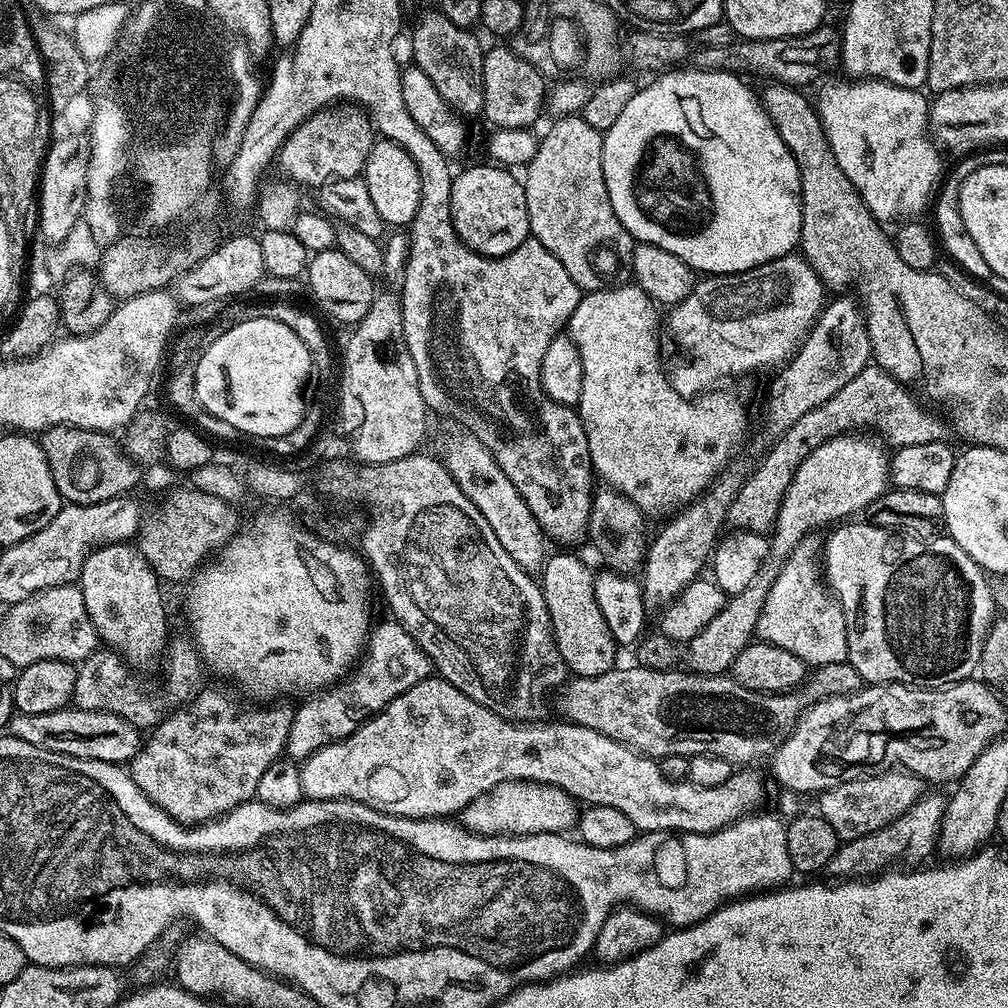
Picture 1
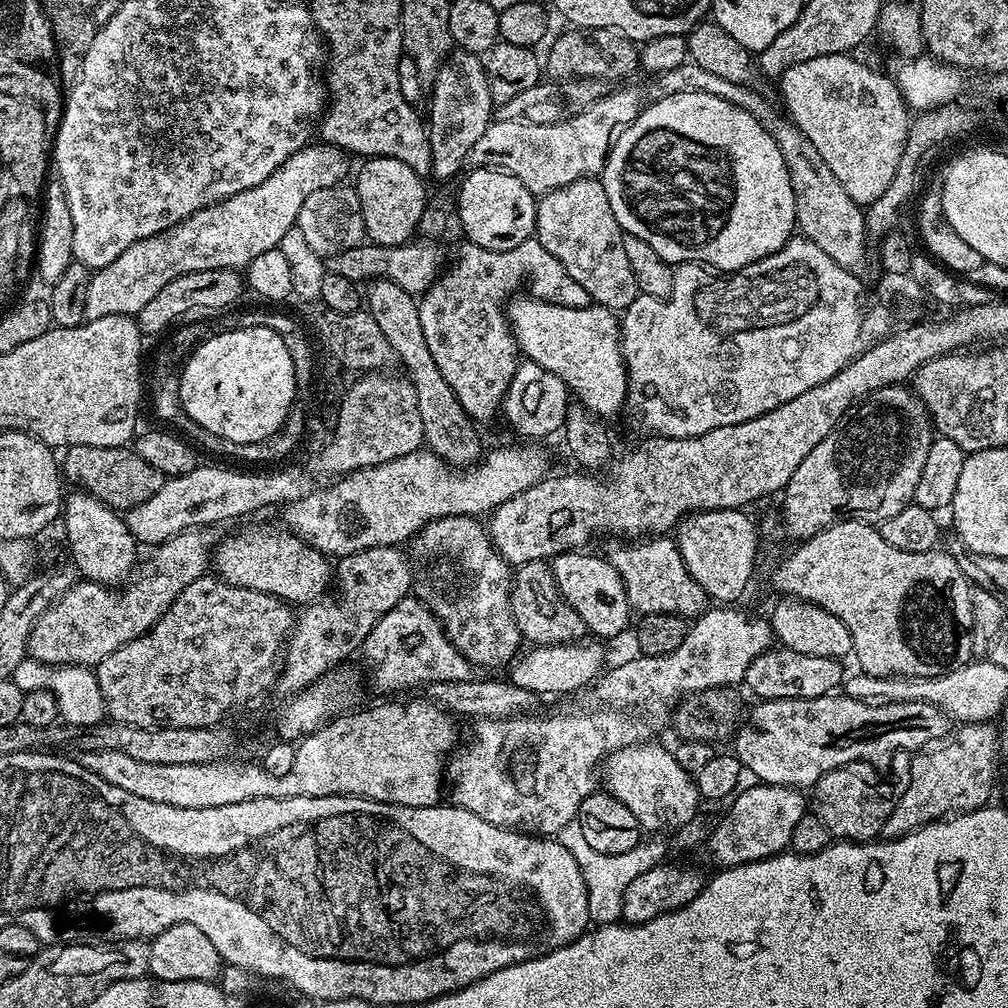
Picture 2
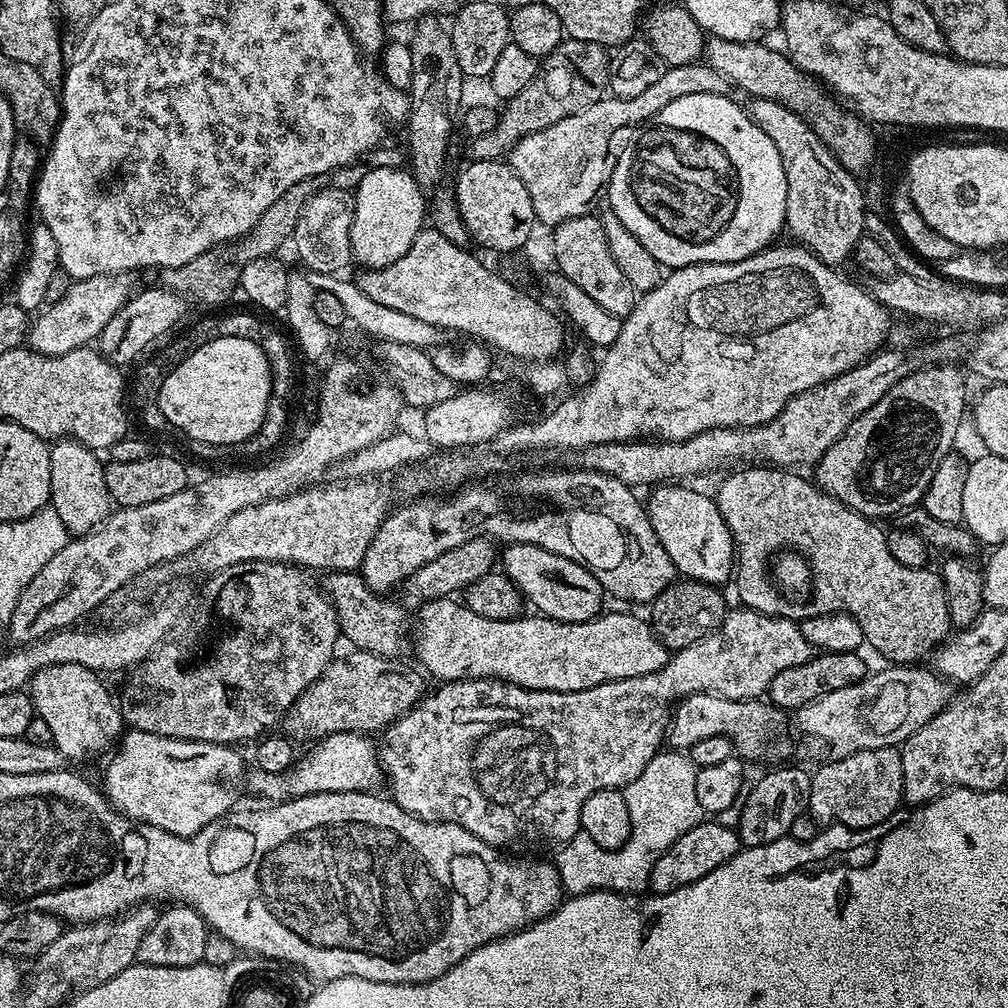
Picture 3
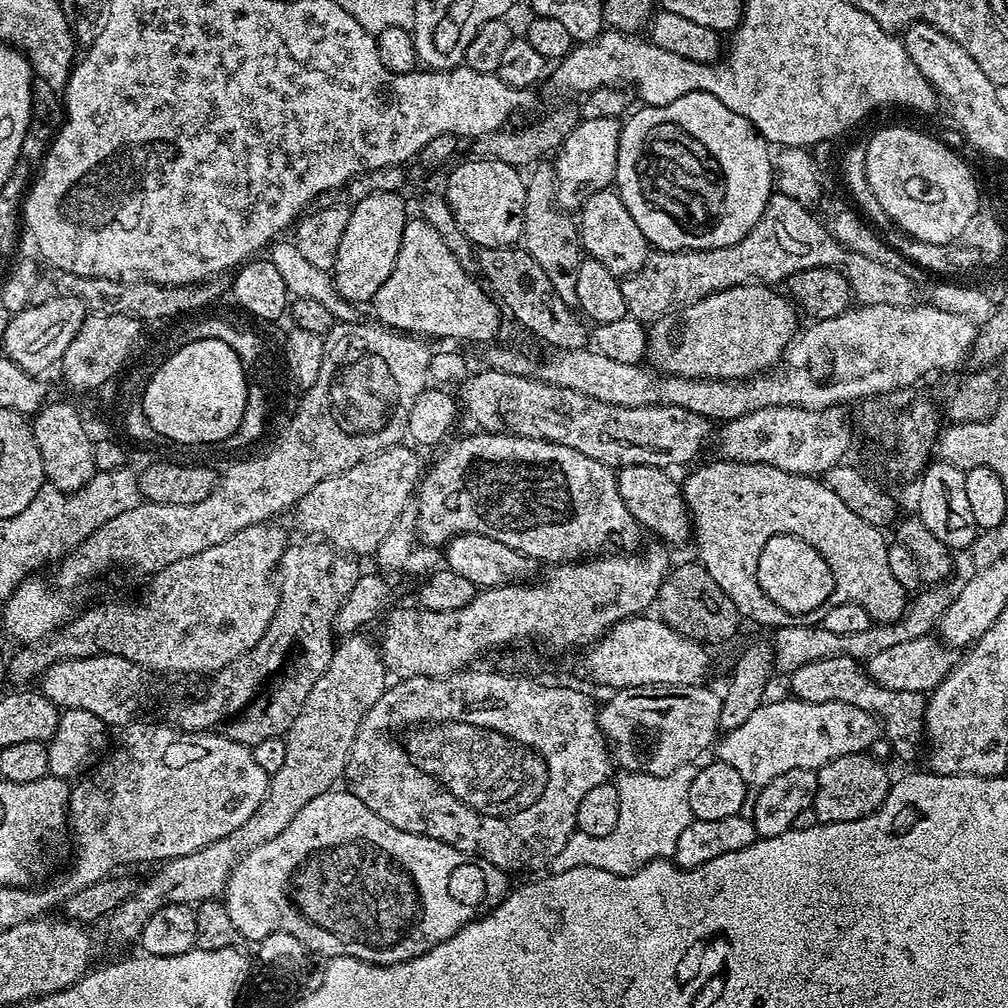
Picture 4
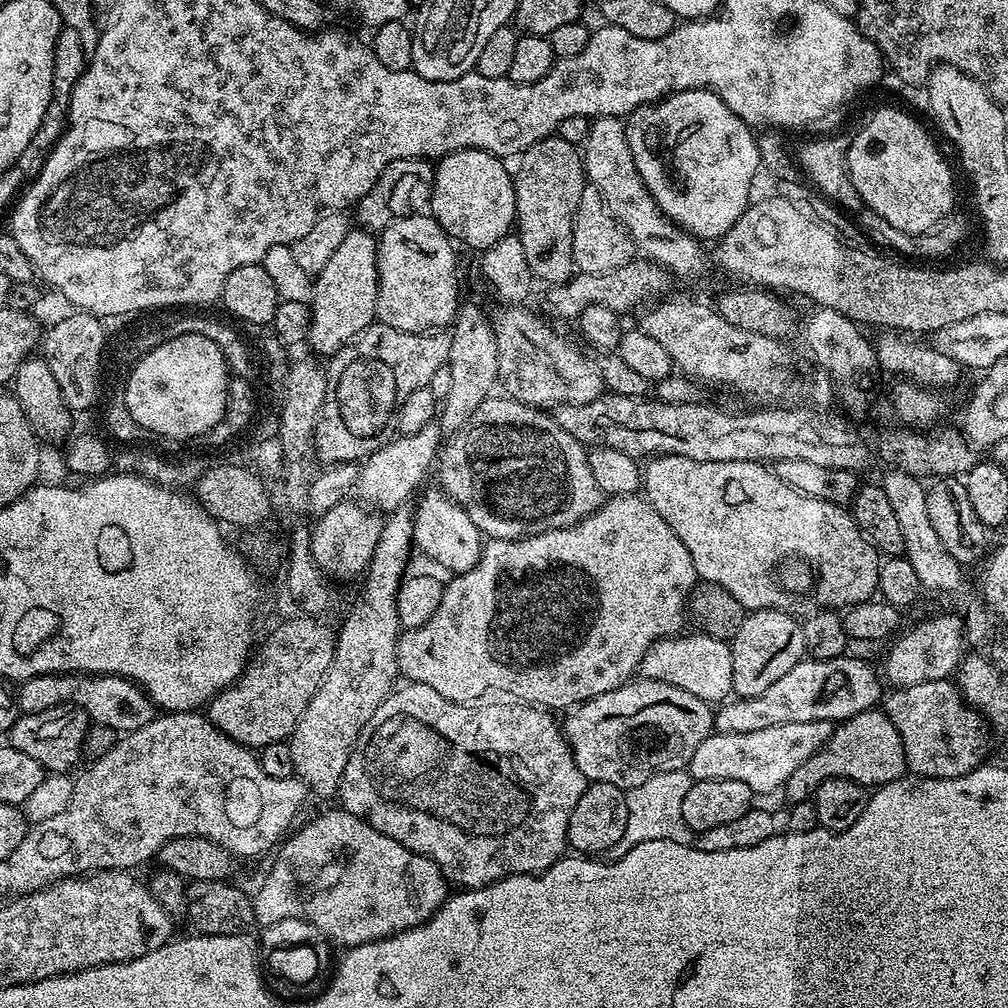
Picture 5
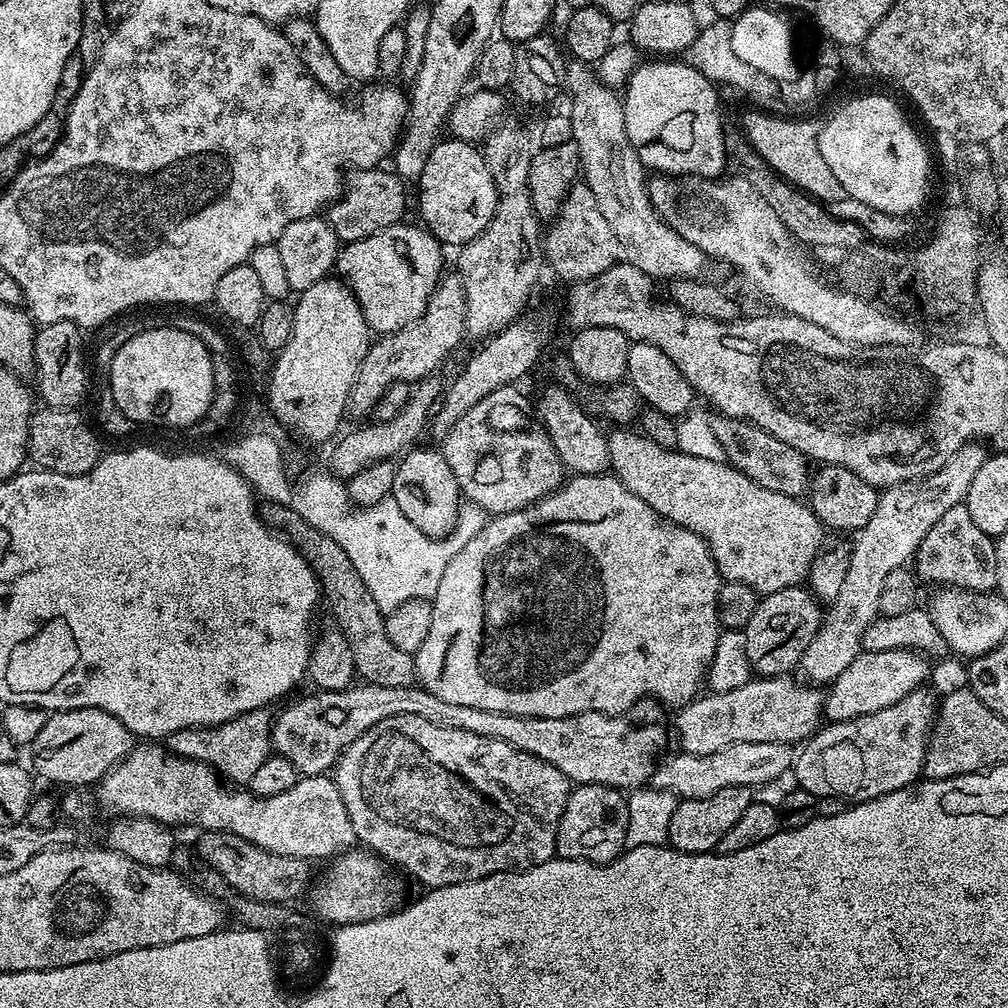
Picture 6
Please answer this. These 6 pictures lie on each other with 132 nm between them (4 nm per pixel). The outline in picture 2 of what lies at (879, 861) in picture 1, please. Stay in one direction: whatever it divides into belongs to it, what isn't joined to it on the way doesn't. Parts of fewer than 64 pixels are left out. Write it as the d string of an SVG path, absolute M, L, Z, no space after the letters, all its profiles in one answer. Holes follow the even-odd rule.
M992 722L960 724L957 729L957 732L955 729L947 738L917 751L911 757L907 781L896 797L890 818L886 818L886 826L882 826L880 831L883 839L897 840L934 820L942 820L956 813L973 812L991 801L988 799L996 784L996 759L1002 756L997 725Z

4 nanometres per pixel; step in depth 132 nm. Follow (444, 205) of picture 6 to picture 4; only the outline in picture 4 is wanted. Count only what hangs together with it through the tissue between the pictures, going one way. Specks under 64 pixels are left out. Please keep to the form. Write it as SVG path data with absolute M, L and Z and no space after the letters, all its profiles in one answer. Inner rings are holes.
M469 158L464 160L448 176L448 185L442 188L458 222L461 232L466 234L472 245L481 248L507 248L523 237L524 211L527 190L525 177L515 167L493 159Z

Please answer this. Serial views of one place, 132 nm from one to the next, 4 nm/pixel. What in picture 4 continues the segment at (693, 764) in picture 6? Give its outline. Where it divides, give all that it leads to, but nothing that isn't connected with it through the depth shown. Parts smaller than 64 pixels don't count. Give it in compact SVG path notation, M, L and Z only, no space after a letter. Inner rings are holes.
M769 699L761 704L747 722L742 722L738 730L721 735L715 745L715 759L726 762L726 766L734 766L750 786L769 784L774 778L786 774L786 770L815 770L834 758L868 752L877 743L878 720L871 712L858 710L858 706L846 702L787 699Z

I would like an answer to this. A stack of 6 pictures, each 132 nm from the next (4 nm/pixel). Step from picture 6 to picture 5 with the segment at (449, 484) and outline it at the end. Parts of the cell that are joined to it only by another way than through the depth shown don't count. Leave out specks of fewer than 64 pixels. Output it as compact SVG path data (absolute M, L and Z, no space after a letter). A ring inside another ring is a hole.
M439 487L427 488L419 493L420 501L414 504L415 547L417 549L420 547L434 563L441 564L448 574L459 574L470 570L478 562L480 551L485 545L478 526L474 526L474 522L470 522L470 514L466 514L466 510L458 507Z

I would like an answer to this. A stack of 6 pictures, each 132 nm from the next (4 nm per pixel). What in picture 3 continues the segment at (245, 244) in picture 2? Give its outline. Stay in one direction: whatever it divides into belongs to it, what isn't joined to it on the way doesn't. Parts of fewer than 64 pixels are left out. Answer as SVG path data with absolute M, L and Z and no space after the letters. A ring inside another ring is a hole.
M113 274L91 276L73 282L70 290L66 290L66 294L57 304L47 305L31 321L27 347L34 352L41 352L43 356L61 356L75 348L91 345L99 337L106 322L110 322L110 318L114 318L114 314L118 314L120 307L133 295L132 279L133 277L128 274Z

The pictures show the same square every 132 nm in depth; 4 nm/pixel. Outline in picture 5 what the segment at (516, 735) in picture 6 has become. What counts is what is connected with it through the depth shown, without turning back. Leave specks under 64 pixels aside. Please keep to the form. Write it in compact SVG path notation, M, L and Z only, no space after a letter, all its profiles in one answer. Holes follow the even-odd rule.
M633 678L628 683L610 690L606 694L598 694L594 698L585 700L584 703L578 704L571 709L565 716L568 717L562 720L564 737L568 740L568 745L578 770L582 770L582 774L590 782L610 782L610 786L618 786L625 790L640 786L655 775L666 774L668 771L687 769L690 758L694 758L694 750L698 750L698 746L702 746L704 739L712 735L714 731L714 712L705 700L694 698L694 694L690 694L690 690L682 690L678 686L670 686L670 682L658 682L657 680L646 680L643 678Z

